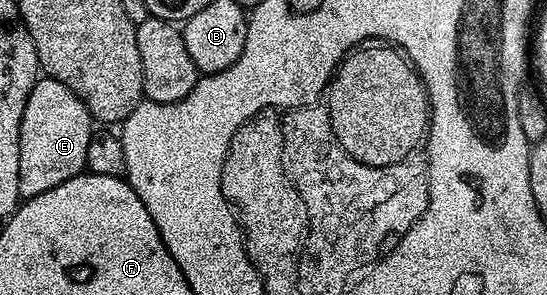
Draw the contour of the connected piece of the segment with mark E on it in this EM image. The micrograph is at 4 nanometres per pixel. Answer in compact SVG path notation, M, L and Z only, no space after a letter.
M52 78L38 79L27 98L19 134L19 194L21 197L47 194L47 190L55 190L55 186L63 186L63 182L82 175L86 171L87 142L91 142L94 131L95 121L92 114L72 90L63 86L63 82Z

